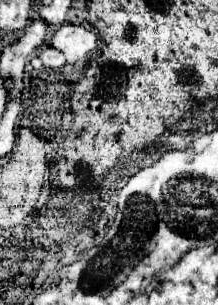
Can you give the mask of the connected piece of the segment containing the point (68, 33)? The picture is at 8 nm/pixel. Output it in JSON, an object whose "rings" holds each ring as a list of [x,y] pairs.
{"rings":[[[64,24],[56,30],[50,44],[60,50],[70,64],[86,58],[92,50],[98,46],[98,36],[92,30],[86,30],[82,26]]]}

